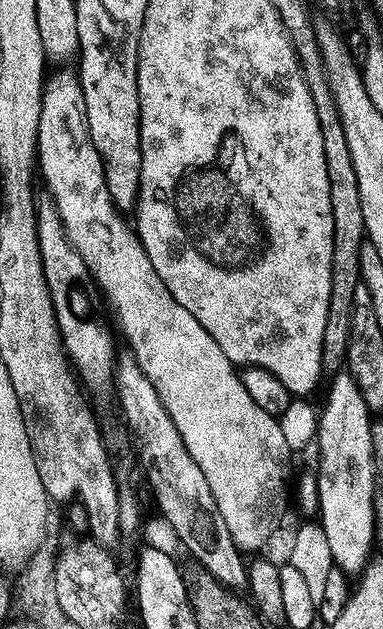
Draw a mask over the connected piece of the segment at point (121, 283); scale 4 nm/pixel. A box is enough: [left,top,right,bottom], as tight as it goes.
[37,67,293,550]

